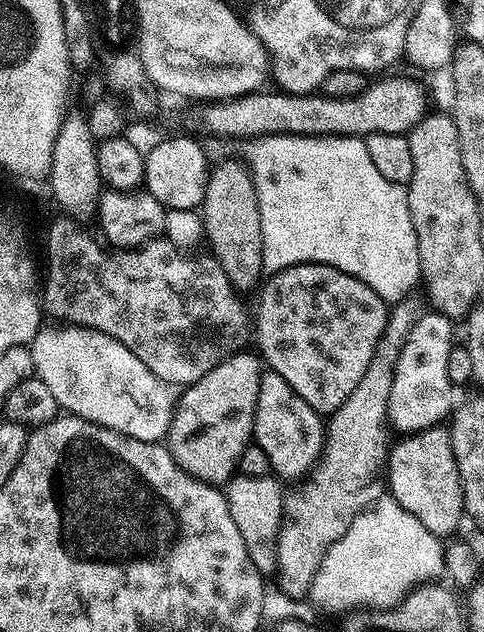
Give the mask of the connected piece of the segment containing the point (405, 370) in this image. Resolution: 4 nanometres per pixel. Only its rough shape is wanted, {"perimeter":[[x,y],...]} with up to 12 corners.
{"perimeter":[[420,314],[393,373],[387,418],[399,433],[440,426],[456,388],[456,324]]}

